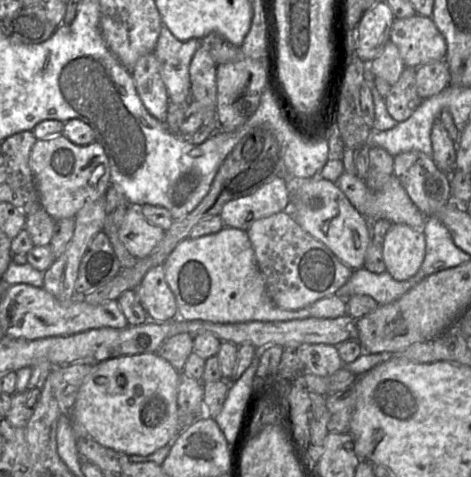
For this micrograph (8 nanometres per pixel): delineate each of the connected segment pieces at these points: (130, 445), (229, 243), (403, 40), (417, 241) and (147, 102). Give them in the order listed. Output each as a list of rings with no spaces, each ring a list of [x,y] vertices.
[[[157,353],[121,356],[94,364],[84,378],[70,411],[77,441],[79,437],[90,437],[102,446],[127,456],[148,456],[171,444],[179,434],[177,396],[180,372]]]
[[[224,227],[215,234],[197,239],[187,237],[170,253],[163,266],[166,282],[176,298],[178,317],[186,321],[201,320],[214,323],[274,322],[304,318],[337,318],[347,314],[346,300],[337,294],[322,298],[299,310],[284,310],[276,306],[268,294],[263,273],[259,268],[253,246],[245,230]]]
[[[416,14],[409,18],[396,18],[389,41],[397,46],[407,67],[418,68],[444,60],[446,56],[445,38],[431,17]]]
[[[392,224],[382,247],[386,271],[397,281],[410,279],[423,263],[425,248],[423,231],[406,224]]]
[[[151,52],[139,58],[131,74],[137,93],[147,111],[154,118],[165,122],[168,94],[154,53]]]

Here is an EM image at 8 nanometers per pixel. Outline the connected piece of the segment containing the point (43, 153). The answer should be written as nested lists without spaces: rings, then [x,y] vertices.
[[[63,135],[37,140],[30,152],[29,166],[41,207],[56,221],[75,218],[88,201],[105,196],[111,185],[109,161],[98,142],[78,146]]]

